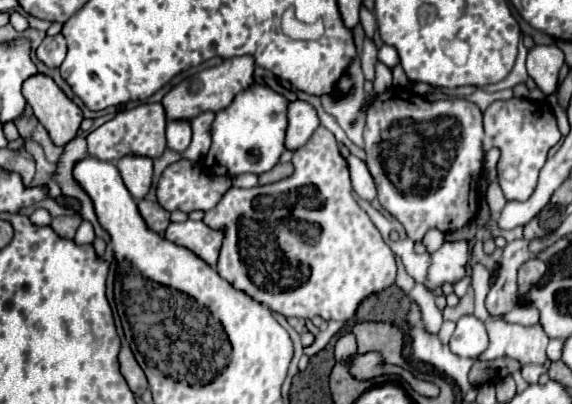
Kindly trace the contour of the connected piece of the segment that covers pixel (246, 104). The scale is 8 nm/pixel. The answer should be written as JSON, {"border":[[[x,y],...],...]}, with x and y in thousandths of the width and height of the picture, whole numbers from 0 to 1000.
{"border":[[[441,208],[423,223],[399,267],[378,277],[371,307],[371,361],[357,386],[357,411],[371,431],[416,436],[427,426],[462,431],[486,406],[490,381],[497,376],[497,332],[500,332],[500,272],[503,248],[479,228],[469,213]]]}

